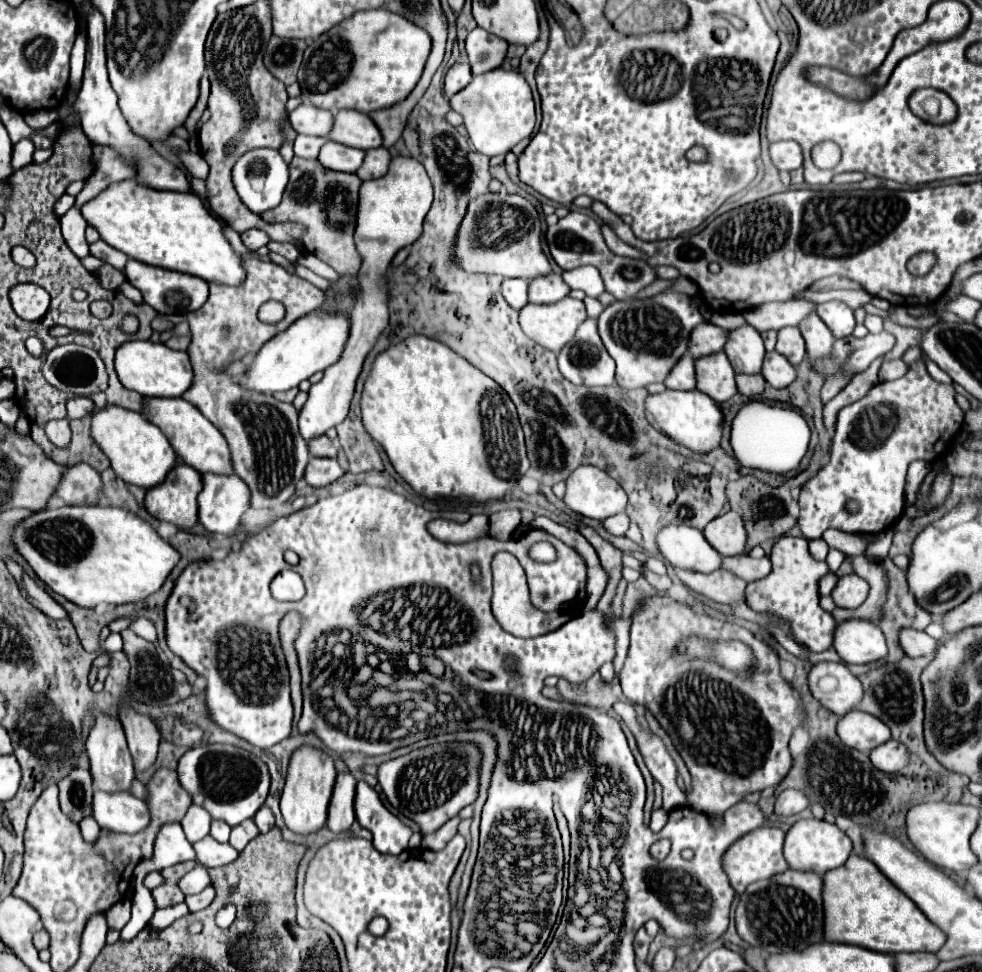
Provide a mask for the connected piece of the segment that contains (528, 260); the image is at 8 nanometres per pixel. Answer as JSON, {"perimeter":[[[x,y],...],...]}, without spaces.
{"perimeter":[[[488,192],[488,196],[474,200],[460,228],[456,254],[460,266],[468,272],[498,272],[504,278],[536,278],[552,272],[552,266],[540,246],[538,212],[526,198],[518,194],[512,196]]]}

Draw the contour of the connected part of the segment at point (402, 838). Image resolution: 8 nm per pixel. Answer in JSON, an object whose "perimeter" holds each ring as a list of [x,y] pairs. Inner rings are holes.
{"perimeter":[[[358,782],[356,790],[356,820],[362,828],[372,832],[376,850],[382,854],[400,854],[406,850],[412,828],[388,812],[378,792],[366,782]]]}

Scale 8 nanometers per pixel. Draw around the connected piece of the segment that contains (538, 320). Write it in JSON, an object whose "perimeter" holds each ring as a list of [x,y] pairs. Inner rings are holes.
{"perimeter":[[[566,296],[556,304],[526,304],[520,310],[520,326],[528,338],[550,352],[560,352],[574,340],[578,326],[586,320],[582,300]]]}

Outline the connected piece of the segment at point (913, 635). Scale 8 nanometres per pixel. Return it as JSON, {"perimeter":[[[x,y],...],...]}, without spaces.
{"perimeter":[[[910,628],[900,632],[900,644],[902,644],[906,656],[910,656],[910,658],[934,654],[938,648],[938,642],[934,638],[930,638],[926,632],[916,632]]]}

